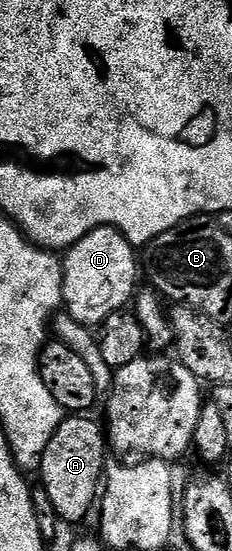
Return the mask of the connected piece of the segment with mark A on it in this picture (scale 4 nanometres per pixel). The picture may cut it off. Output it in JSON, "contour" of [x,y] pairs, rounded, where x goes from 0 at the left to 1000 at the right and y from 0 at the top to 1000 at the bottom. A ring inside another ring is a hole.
{"contour":[[[297,753],[267,764],[254,782],[220,789],[220,804],[203,804],[203,819],[177,835],[168,853],[168,878],[203,891],[220,913],[237,920],[250,940],[267,947],[362,947],[375,927],[422,915],[427,897],[444,887],[444,860],[461,849],[453,822],[461,824],[461,786],[431,762],[397,764],[384,753]]]}

